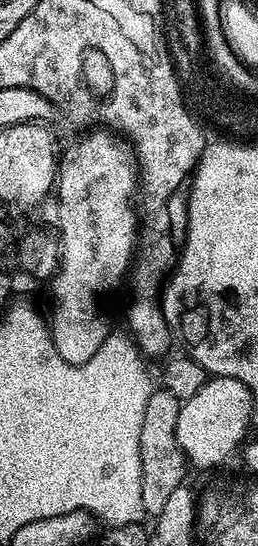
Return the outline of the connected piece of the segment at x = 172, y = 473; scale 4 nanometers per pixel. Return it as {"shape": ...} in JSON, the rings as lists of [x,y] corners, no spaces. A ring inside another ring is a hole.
{"shape":[[[165,389],[151,390],[148,397],[148,406],[144,408],[144,421],[140,424],[140,469],[142,470],[142,488],[144,489],[144,501],[146,502],[146,515],[157,517],[162,511],[164,501],[176,493],[176,489],[185,484],[186,471],[188,472],[185,455],[178,445],[176,433],[176,421],[178,420],[179,399]]]}

